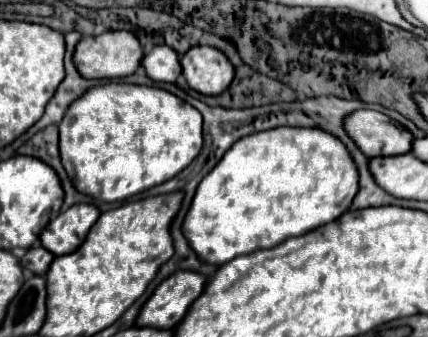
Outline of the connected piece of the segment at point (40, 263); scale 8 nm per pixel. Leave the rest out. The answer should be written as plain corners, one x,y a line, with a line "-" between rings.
30,247
26,251
26,255
20,259
20,267
34,275
44,275
52,259
54,259
54,255
50,251
46,251
44,247

